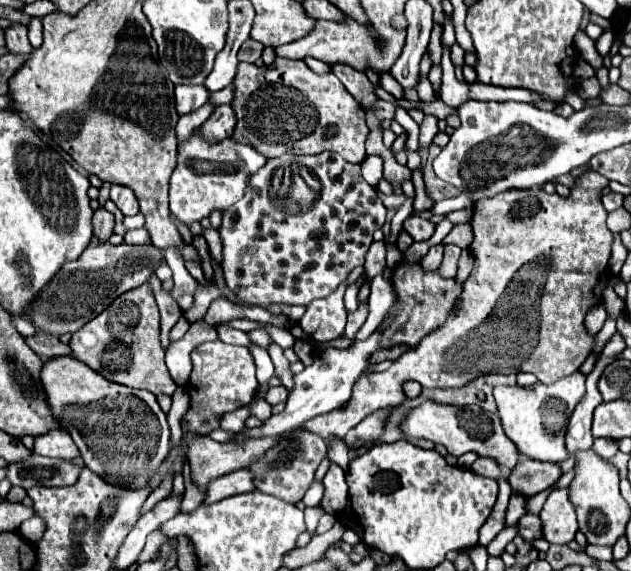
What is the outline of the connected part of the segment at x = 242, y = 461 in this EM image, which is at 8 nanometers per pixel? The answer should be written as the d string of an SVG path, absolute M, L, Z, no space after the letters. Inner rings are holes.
M192 436L192 440L188 440L188 460L194 484L204 490L212 478L246 468L256 458L264 456L264 452L272 448L278 438L280 436L268 436L254 438L244 444L220 444L210 436Z

